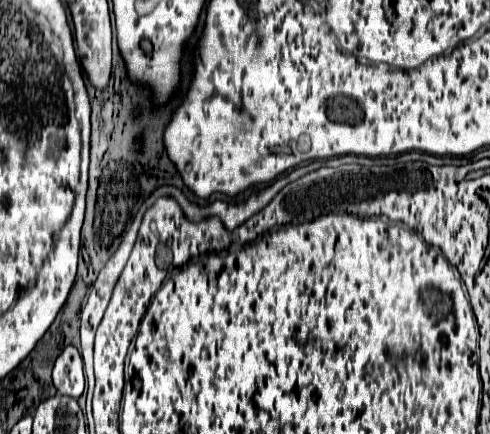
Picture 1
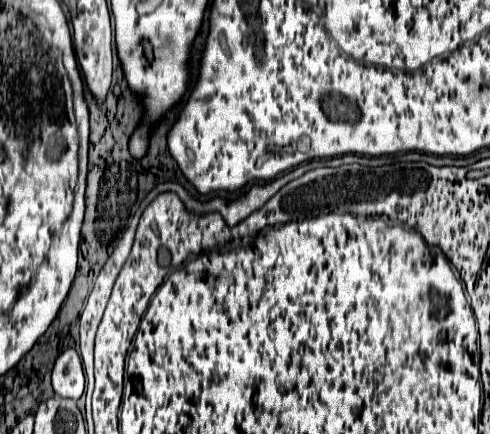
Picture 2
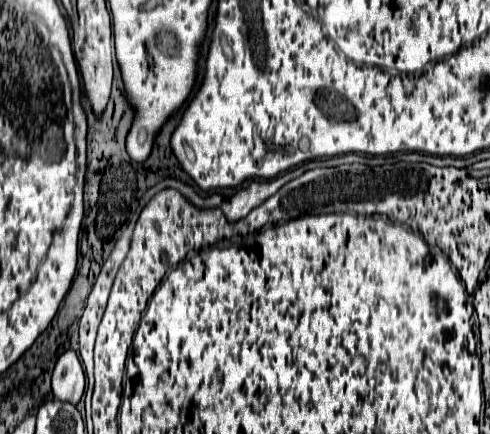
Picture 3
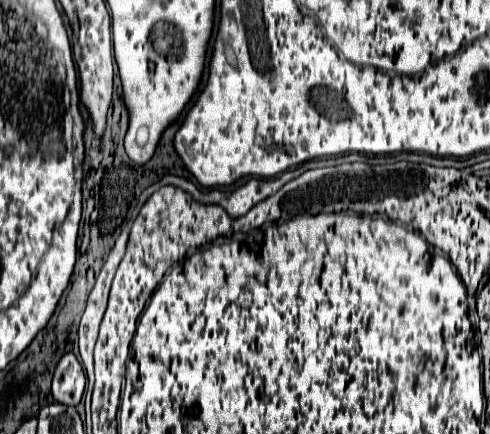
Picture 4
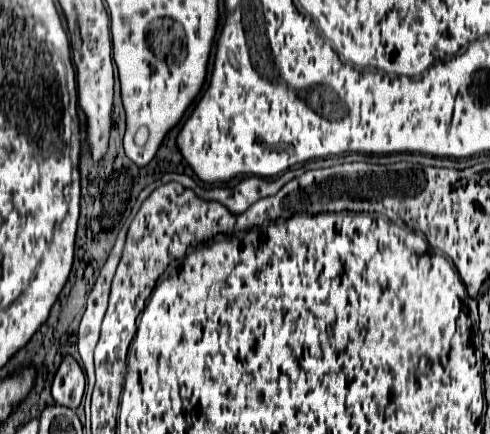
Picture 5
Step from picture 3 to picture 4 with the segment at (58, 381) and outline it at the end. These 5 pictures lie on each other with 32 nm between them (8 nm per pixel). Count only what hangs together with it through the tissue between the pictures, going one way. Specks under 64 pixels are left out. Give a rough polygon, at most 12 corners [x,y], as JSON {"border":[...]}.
{"border":[[68,352],[52,376],[56,402],[76,406],[82,400],[86,374]]}

